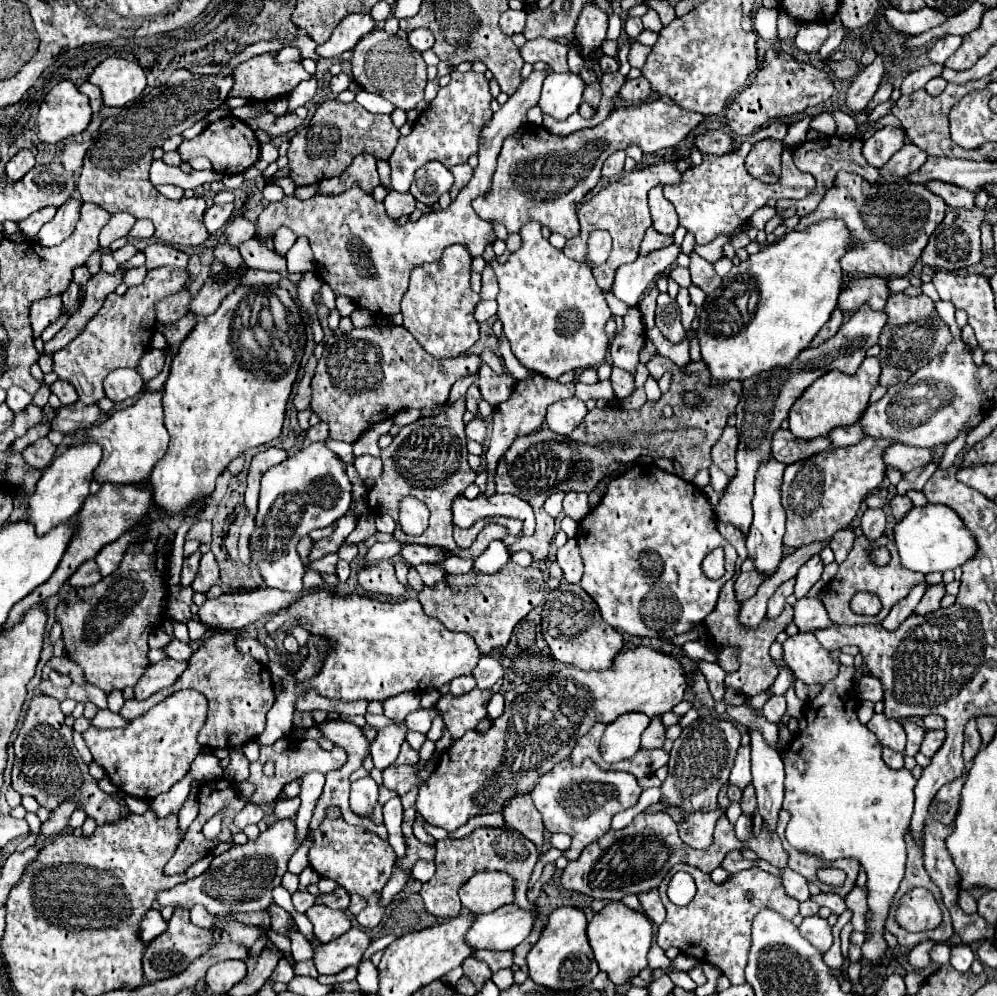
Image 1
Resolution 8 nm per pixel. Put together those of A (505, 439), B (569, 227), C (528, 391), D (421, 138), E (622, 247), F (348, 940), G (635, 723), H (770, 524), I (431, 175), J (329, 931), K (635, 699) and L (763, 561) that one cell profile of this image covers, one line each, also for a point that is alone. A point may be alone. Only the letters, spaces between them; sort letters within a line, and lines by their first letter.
A C
B
D
E
F
G
H L
I
J
K

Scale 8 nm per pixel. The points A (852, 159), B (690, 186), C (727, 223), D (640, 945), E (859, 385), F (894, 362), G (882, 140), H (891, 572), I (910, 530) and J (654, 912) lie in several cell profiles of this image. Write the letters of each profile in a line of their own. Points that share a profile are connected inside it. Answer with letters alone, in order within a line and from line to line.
A
B C
D
E
F
G
H
I
J

